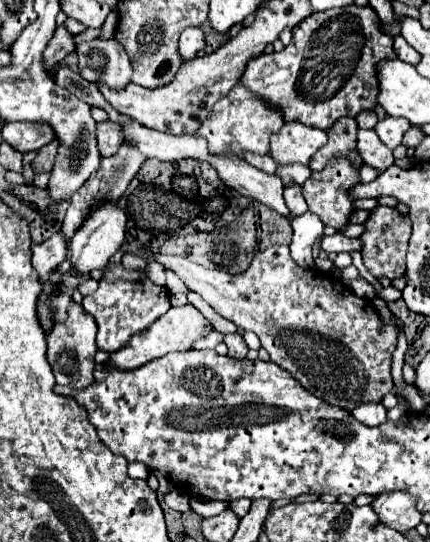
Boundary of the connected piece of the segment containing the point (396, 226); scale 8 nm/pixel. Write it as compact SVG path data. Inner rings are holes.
M375 207L369 215L369 219L363 223L365 231L359 237L363 247L363 265L373 277L389 277L395 279L403 277L405 273L405 253L407 253L407 243L411 235L411 225L409 217L401 215L395 207Z

